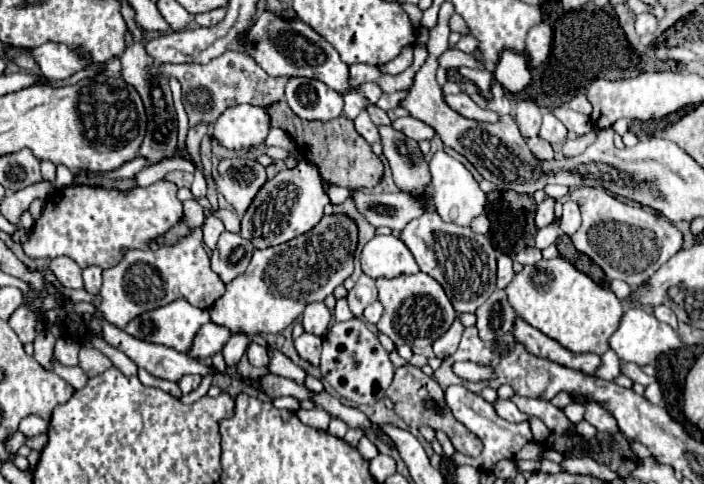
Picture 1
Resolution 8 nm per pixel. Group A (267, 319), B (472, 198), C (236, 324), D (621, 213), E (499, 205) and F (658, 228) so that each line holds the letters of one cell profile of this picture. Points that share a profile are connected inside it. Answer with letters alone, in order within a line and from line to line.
A C
B
D F
E

